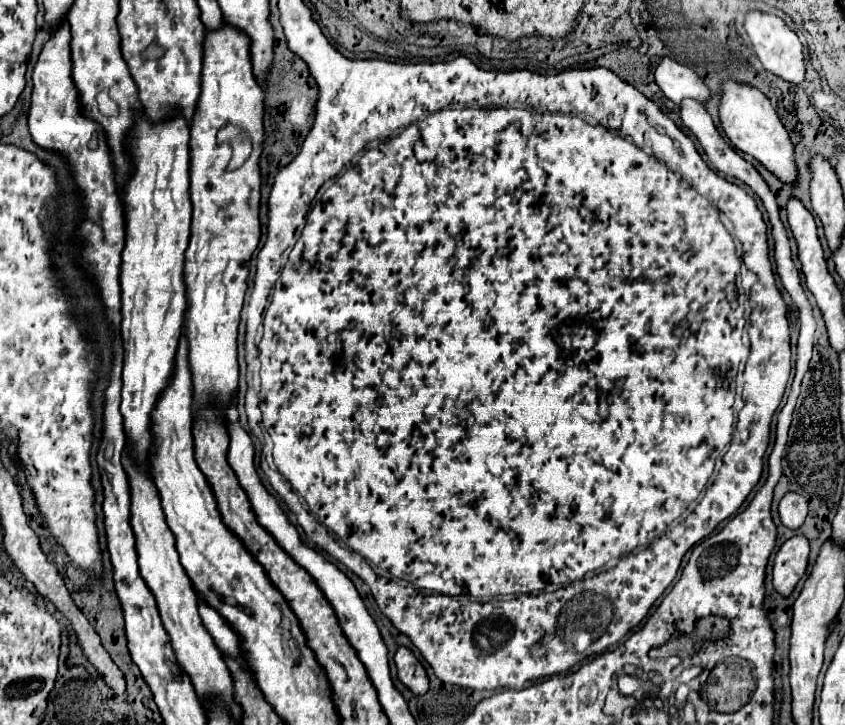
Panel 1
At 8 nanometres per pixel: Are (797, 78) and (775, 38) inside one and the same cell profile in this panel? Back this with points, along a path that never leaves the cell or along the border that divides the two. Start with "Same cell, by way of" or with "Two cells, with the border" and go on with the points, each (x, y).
Same cell, by way of (787, 54)

